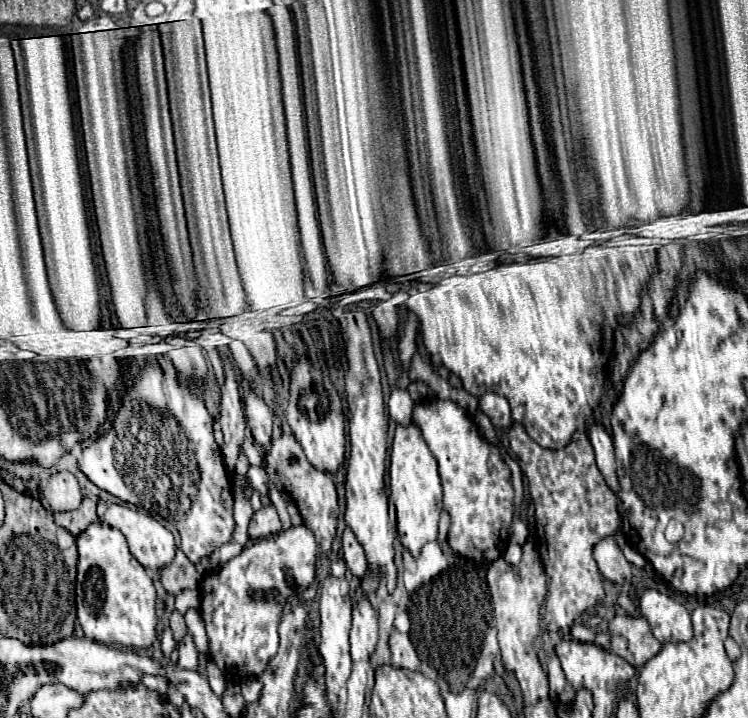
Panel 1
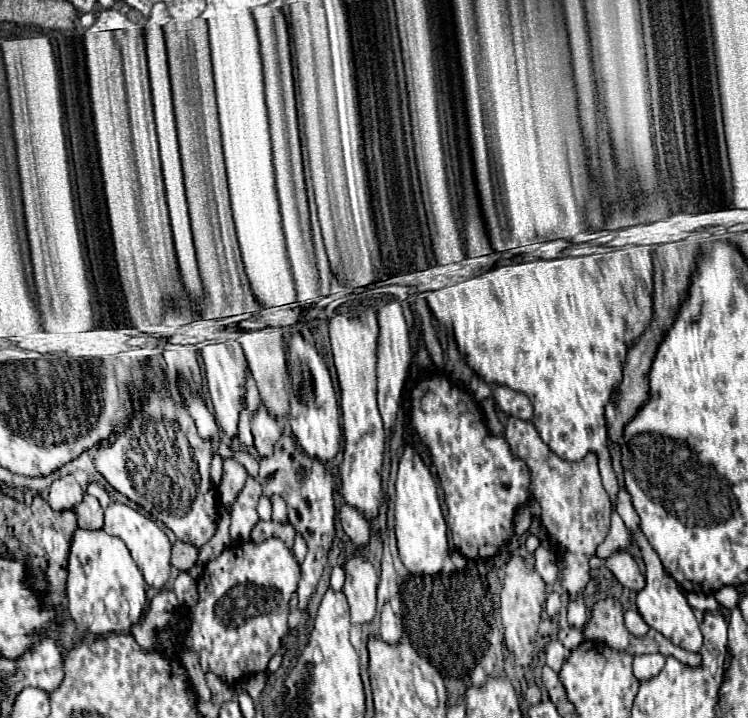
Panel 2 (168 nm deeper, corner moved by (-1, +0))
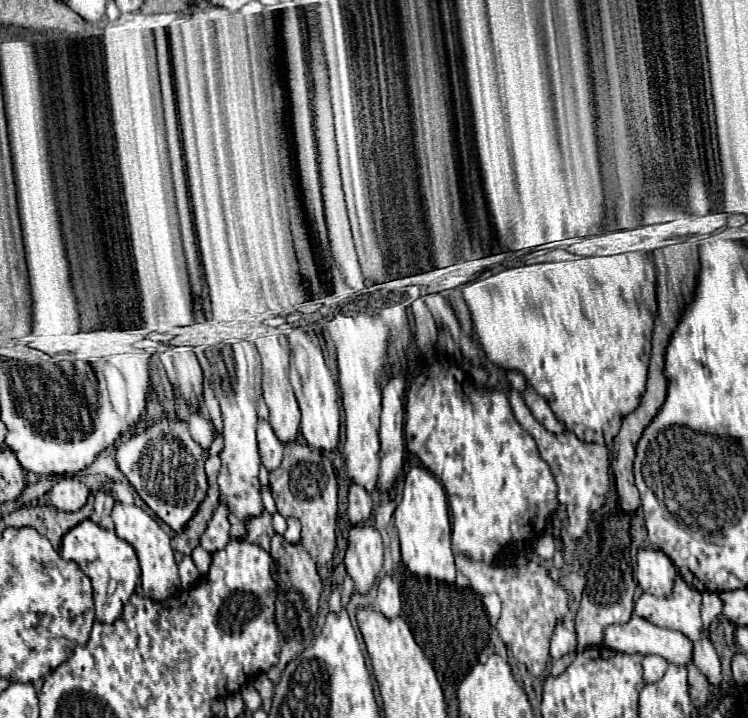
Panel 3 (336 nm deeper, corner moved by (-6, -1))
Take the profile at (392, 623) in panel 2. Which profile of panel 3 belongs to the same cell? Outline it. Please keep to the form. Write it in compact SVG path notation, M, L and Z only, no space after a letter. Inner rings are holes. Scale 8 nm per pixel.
M383 576L379 582L379 592L375 598L375 606L387 616L395 618L401 612L401 598L399 598L399 586L391 580L391 576Z

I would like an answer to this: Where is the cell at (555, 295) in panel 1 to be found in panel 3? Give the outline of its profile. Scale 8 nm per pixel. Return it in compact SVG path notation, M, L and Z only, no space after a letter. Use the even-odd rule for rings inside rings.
M564 249L553 250L553 261L545 264L521 264L502 272L493 274L485 280L469 282L463 288L463 298L471 310L475 332L483 344L483 350L487 352L487 358L497 364L503 370L519 370L525 374L531 388L535 388L551 406L551 410L557 414L561 422L565 422L567 430L575 432L579 440L583 442L597 442L603 446L611 446L615 434L619 432L619 426L623 418L639 408L639 402L643 398L645 380L647 380L647 368L649 368L649 356L651 356L651 332L653 322L657 314L657 300L655 300L655 266L649 260L647 254L635 254L635 252L623 252L617 256L599 256L599 258L583 258L575 256Z

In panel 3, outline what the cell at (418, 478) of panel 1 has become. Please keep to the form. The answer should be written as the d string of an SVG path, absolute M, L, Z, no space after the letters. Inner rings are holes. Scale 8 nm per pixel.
M425 468L409 470L403 488L403 500L395 508L395 526L401 540L401 558L409 572L443 582L455 582L455 560L451 552L451 524L447 496L439 480Z

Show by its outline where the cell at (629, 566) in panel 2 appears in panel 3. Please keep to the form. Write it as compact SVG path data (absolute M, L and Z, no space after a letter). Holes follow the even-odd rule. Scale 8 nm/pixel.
M645 548L637 554L637 582L643 592L653 596L669 596L677 576L679 572L675 564L661 550Z

